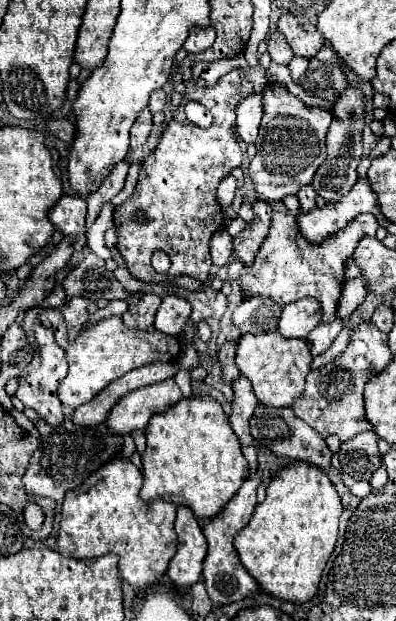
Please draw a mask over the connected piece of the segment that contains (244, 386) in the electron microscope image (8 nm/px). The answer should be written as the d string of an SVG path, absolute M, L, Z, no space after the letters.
M243 375L235 377L231 387L233 387L233 401L231 401L233 413L229 417L229 423L231 423L235 435L241 441L243 455L249 463L249 473L255 473L257 471L257 453L255 453L253 437L249 433L249 419L251 419L251 411L257 405L257 397L253 393L253 387L251 387L249 379L243 377Z

